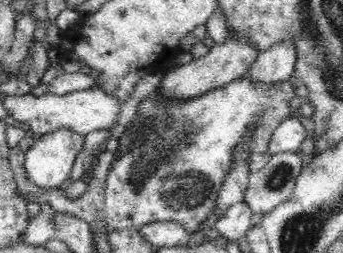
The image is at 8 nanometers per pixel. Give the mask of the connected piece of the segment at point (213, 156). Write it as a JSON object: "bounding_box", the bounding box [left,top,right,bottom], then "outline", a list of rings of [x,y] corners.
{"bounding_box":[104,76,296,235],"outline":[[[246,76],[235,82],[210,90],[197,98],[178,102],[164,98],[162,92],[154,90],[140,103],[136,115],[136,133],[131,135],[127,148],[115,159],[106,178],[104,220],[108,233],[128,228],[140,229],[149,223],[177,221],[183,225],[187,235],[198,233],[208,215],[216,209],[218,193],[224,179],[230,173],[234,147],[242,135],[254,128],[253,138],[247,143],[247,151],[264,153],[272,134],[282,121],[296,117],[290,101],[296,97],[296,77],[279,84],[252,82]]]}

